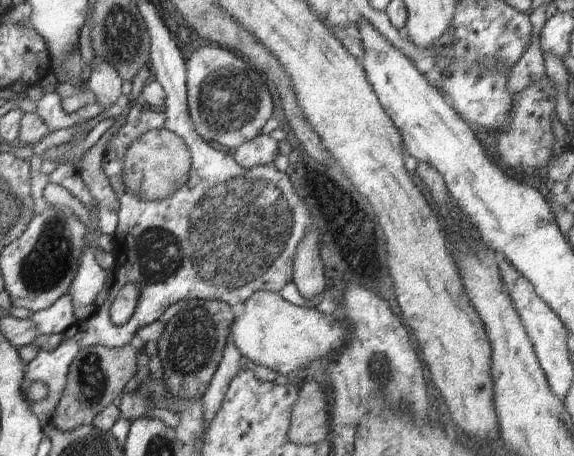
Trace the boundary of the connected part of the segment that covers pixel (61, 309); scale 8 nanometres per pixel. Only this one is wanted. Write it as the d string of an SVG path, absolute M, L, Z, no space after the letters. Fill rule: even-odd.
M68 294L61 296L50 308L36 311L30 319L36 324L39 336L63 333L77 321L73 310L73 300Z

